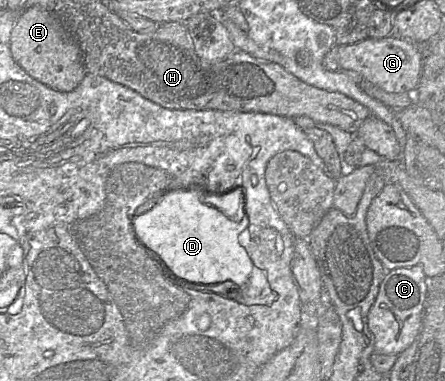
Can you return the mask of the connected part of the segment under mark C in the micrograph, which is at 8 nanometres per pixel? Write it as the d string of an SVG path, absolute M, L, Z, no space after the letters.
M420 266L397 268L386 272L368 313L368 327L374 336L375 354L398 356L417 339L422 325L429 281Z

